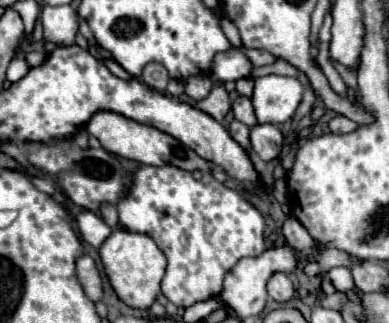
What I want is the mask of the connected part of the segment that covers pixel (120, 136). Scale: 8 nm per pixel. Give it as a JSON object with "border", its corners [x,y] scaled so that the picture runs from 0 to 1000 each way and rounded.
{"border":[[[285,344],[244,350],[234,362],[234,375],[219,387],[219,399],[260,437],[270,467],[311,480],[311,486],[337,492],[337,498],[352,498],[362,511],[404,511],[404,517],[414,517],[414,511],[450,511],[450,517],[476,523],[486,536],[496,536],[496,529],[542,536],[542,523],[548,523],[548,505],[537,505],[522,486],[512,486],[496,461],[476,455],[450,424],[440,424],[440,418],[429,418],[429,412],[398,399],[398,393],[362,387],[352,375],[321,368],[316,356],[301,356],[301,350],[285,350]]]}

